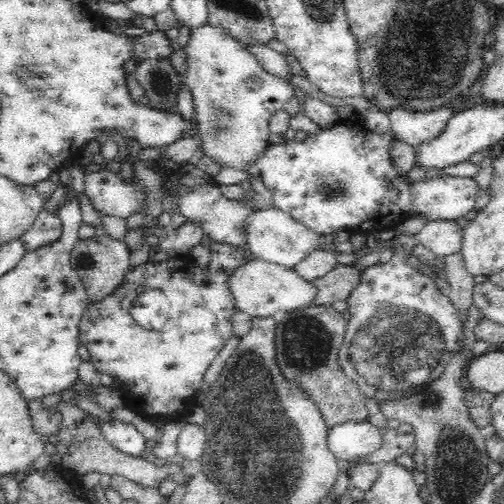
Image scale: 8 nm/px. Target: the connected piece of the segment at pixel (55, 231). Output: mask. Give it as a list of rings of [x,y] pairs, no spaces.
[[[42,208],[32,226],[20,236],[26,251],[38,248],[50,248],[52,243],[61,237],[63,224],[56,211]]]

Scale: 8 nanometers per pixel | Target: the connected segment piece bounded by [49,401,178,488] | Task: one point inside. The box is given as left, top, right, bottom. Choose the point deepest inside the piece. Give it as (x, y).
(83, 449)

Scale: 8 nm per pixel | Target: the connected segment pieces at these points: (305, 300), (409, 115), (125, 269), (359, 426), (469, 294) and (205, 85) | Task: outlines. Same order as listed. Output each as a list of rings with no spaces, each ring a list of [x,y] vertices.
[[[250,259],[240,265],[228,278],[230,293],[236,300],[236,307],[249,316],[274,314],[276,310],[297,310],[310,306],[317,294],[313,282],[305,280],[300,274],[285,266],[269,263],[262,259]]]
[[[443,107],[429,112],[412,112],[396,108],[387,113],[391,130],[396,138],[418,148],[420,144],[431,142],[444,132],[448,120],[454,117],[452,107]]]
[[[95,234],[76,242],[71,250],[71,267],[86,288],[89,303],[98,303],[106,296],[113,294],[124,282],[126,274],[131,270],[130,254],[131,251],[124,241],[112,239],[108,234]]]
[[[346,422],[327,430],[327,449],[340,463],[372,454],[383,433],[370,422]]]
[[[459,252],[442,257],[444,275],[448,288],[441,290],[444,297],[452,303],[460,321],[466,321],[470,307],[473,304],[474,288],[476,286],[472,275],[468,275],[463,258]]]
[[[206,22],[204,26],[200,26],[200,28],[196,28],[196,30],[190,33],[190,39],[188,40],[186,46],[184,47],[185,53],[187,56],[188,67],[185,74],[185,82],[186,87],[190,89],[190,95],[192,95],[192,101],[194,101],[194,114],[196,114],[196,123],[198,123],[198,133],[200,133],[200,137],[202,137],[202,142],[200,142],[200,146],[202,147],[202,151],[204,155],[218,161],[221,167],[226,168],[235,168],[238,170],[242,170],[243,172],[247,172],[247,166],[252,162],[256,161],[256,154],[260,154],[266,147],[267,142],[269,141],[268,136],[270,133],[269,130],[269,118],[271,114],[274,114],[277,110],[284,109],[284,105],[288,100],[290,100],[294,96],[293,85],[286,83],[286,81],[274,77],[274,75],[268,74],[267,71],[262,69],[261,64],[258,64],[256,57],[251,53],[248,47],[243,46],[243,44],[239,44],[236,40],[233,40],[229,34],[224,32],[224,30],[213,28],[209,26]]]

